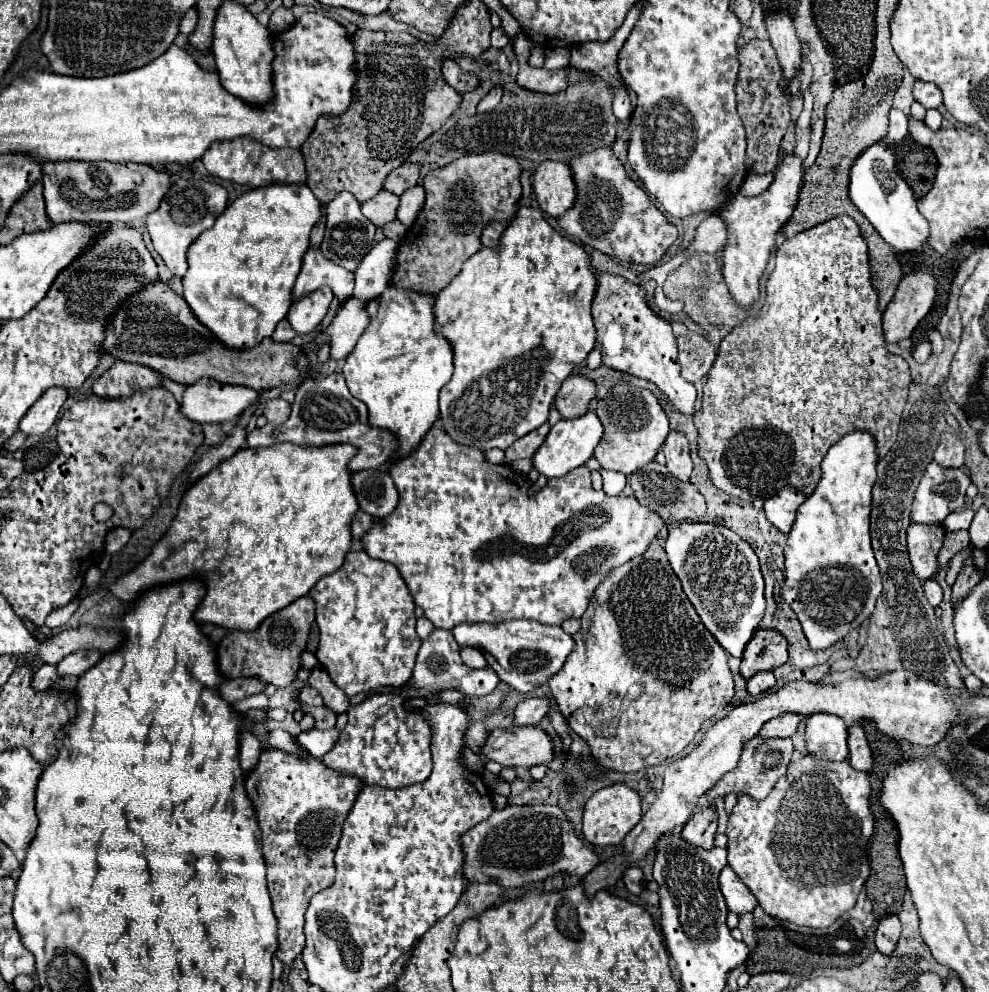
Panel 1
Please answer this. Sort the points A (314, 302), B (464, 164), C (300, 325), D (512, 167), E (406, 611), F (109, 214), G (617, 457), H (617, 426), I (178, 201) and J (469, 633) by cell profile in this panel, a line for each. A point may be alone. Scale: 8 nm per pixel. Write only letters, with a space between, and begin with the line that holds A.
A C
B D
E
F
G H
I
J

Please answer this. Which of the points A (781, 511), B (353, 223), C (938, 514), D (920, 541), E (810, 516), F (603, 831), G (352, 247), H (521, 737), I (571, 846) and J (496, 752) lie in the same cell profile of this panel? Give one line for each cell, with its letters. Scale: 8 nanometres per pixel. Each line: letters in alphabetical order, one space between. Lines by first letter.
A
B G
C
D
E
F
H J
I

